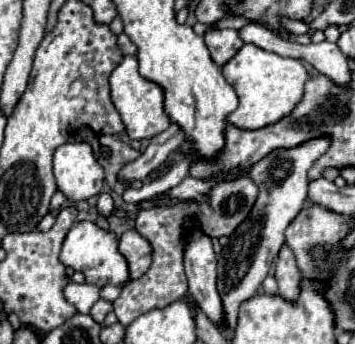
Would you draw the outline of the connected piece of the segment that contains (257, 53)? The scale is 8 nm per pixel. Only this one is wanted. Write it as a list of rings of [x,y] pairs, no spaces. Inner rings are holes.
[[[244,44],[224,66],[224,78],[234,86],[238,94],[238,108],[228,114],[228,122],[242,130],[256,130],[278,122],[300,102],[308,72],[296,58],[282,58],[274,52],[266,52],[254,44]]]

